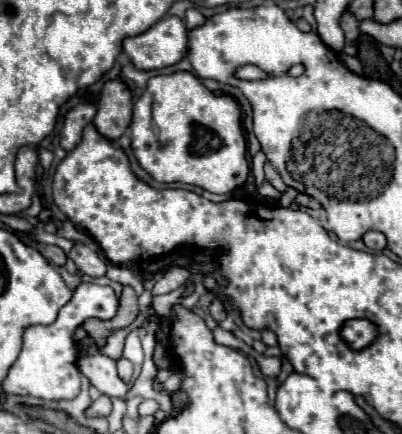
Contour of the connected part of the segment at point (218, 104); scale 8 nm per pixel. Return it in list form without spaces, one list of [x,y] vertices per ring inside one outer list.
[[[174,72],[148,80],[146,92],[134,104],[130,126],[132,152],[140,166],[158,182],[182,182],[212,194],[228,194],[246,182],[250,166],[246,162],[246,142],[240,128],[240,110],[230,96],[214,96],[190,72]]]

